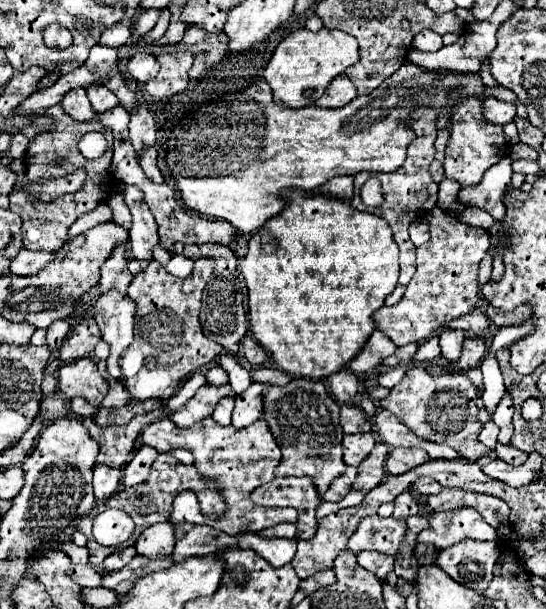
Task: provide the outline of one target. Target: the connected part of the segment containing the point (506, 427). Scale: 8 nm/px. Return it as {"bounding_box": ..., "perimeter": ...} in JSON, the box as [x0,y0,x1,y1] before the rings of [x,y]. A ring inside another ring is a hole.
{"bounding_box":[493,394,513,444],"perimeter":[[[509,394],[497,406],[497,412],[493,414],[493,422],[501,428],[499,444],[511,444],[511,436],[513,436],[513,402],[511,402]]]}

